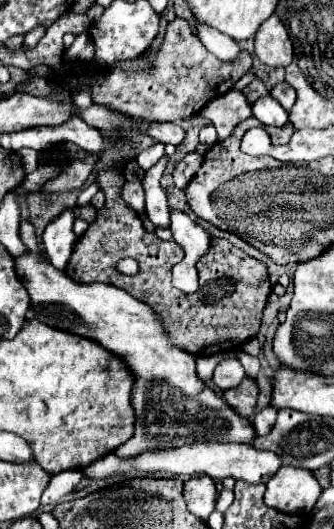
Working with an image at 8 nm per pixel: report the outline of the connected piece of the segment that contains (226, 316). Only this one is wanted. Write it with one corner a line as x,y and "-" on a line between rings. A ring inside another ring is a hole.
115,169
99,175
97,183
101,185
107,201
97,211
97,219
79,237
65,273
79,283
101,281
117,285
139,301
151,305
151,309
159,313
161,325
169,333
171,341
183,351
193,355
217,355
239,349
249,337
257,335
261,327
263,309
273,289
267,265
249,257
227,239
213,237
213,249
197,261
199,291
193,295
181,293
171,285
171,269
185,257
185,251
175,241
161,241
155,233
147,233
143,229
139,215
121,199
119,189
123,181
123,173
-
123,257
133,257
139,263
139,273
135,277
119,275
115,271
117,261

